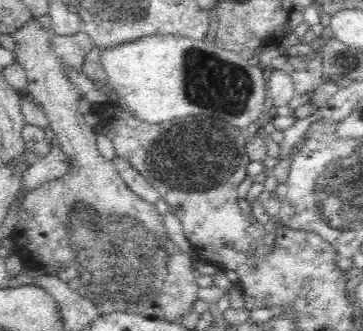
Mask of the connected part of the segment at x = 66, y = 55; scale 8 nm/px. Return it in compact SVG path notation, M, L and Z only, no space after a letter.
M79 30L73 36L59 36L53 33L52 47L68 68L83 73L85 56L93 45L84 31Z

